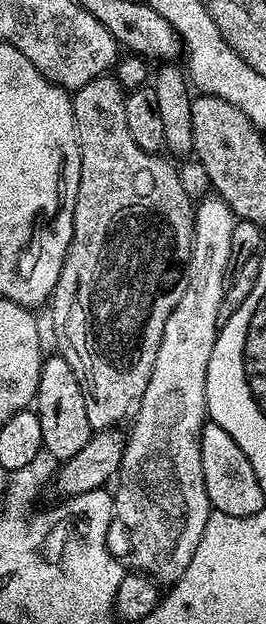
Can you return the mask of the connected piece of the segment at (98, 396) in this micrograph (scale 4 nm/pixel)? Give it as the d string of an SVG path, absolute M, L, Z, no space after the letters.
M115 77L92 79L73 94L72 100L80 147L80 183L72 239L48 308L59 340L57 352L76 371L80 391L84 391L91 430L110 431L125 426L138 414L148 379L152 379L152 367L156 367L164 323L188 287L186 272L190 270L196 205L184 191L179 170L170 166L165 156L136 147L128 123L124 123L126 98Z

